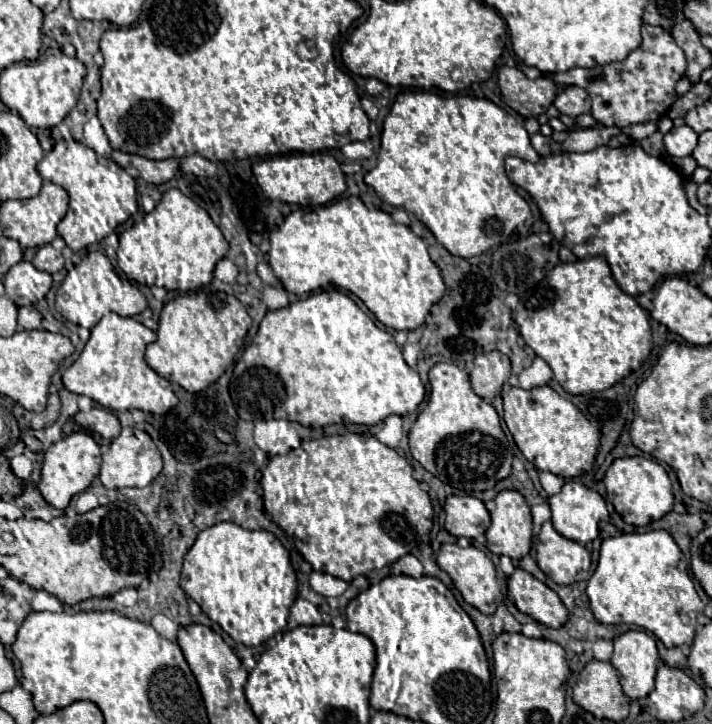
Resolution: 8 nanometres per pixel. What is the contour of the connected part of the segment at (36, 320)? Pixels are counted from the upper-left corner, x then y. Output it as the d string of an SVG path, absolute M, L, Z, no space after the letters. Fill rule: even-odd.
M19 308L18 325L22 330L39 330L42 324L42 314L36 308Z

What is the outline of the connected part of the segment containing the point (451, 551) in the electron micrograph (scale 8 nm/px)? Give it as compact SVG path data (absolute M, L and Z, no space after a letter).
M442 544L436 560L438 560L438 566L444 572L448 572L448 576L452 578L456 590L462 594L462 598L468 604L482 610L482 614L494 614L496 596L498 596L500 588L498 588L498 580L496 580L496 568L494 568L492 560L482 550L478 550L474 546L460 548L458 544Z

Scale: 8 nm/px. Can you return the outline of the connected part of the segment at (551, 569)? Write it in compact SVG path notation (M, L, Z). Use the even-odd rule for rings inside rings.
M552 522L542 526L536 550L540 570L556 584L572 584L578 572L587 571L591 566L591 555L587 549L578 542L560 536Z

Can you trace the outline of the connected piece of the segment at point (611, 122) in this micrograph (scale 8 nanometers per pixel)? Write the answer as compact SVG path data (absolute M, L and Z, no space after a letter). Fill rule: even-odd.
M642 26L642 44L628 54L622 62L610 62L604 66L572 68L568 72L554 74L556 84L580 86L592 98L592 116L604 126L628 126L644 124L666 116L670 106L678 100L676 82L686 70L686 56L674 42L672 34L662 26Z

